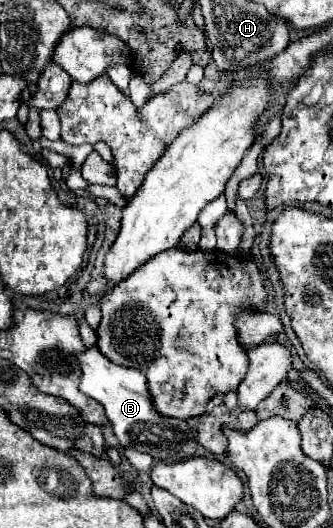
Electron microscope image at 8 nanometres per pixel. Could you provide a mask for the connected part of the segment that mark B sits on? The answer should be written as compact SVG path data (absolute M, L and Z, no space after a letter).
M97 346L77 354L77 362L83 370L81 384L79 384L81 392L85 392L89 398L97 400L105 408L105 416L111 422L113 432L123 448L145 452L153 456L153 460L157 462L181 462L197 454L199 440L193 434L181 440L181 430L179 430L181 422L177 418L161 416L155 410L151 392L147 388L147 378L143 372L113 364L99 352Z

